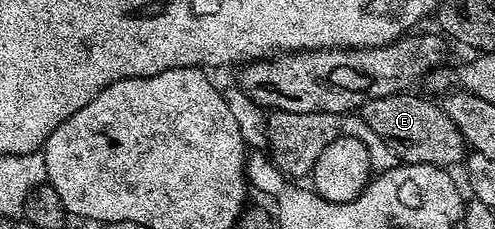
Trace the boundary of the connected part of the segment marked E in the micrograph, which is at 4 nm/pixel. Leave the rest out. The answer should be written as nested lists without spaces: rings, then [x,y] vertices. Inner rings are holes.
[[[404,92],[393,96],[381,96],[377,100],[369,100],[361,108],[361,117],[389,148],[404,163],[420,162],[430,166],[452,168],[464,161],[469,153],[467,141],[461,136],[457,124],[449,120],[438,101],[430,102],[427,98],[415,94],[419,92]]]

